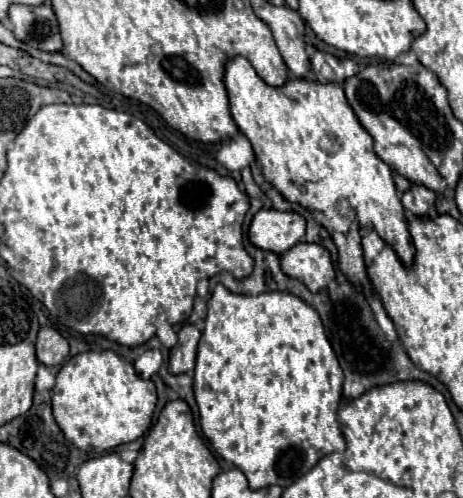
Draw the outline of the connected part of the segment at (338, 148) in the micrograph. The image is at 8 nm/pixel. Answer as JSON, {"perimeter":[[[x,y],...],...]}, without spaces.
{"perimeter":[[[236,56],[226,64],[224,84],[230,98],[232,118],[238,124],[240,132],[252,142],[258,164],[262,166],[264,178],[288,200],[300,204],[310,210],[314,220],[324,226],[338,250],[338,268],[348,282],[358,288],[372,288],[370,278],[366,274],[366,264],[362,256],[362,230],[374,230],[378,236],[392,246],[398,260],[404,266],[412,266],[414,244],[408,232],[406,212],[396,194],[396,186],[392,180],[392,170],[384,164],[374,148],[372,136],[360,126],[356,114],[352,112],[344,88],[340,84],[318,84],[310,80],[288,80],[282,88],[268,86],[252,68],[252,64],[244,56]]]}

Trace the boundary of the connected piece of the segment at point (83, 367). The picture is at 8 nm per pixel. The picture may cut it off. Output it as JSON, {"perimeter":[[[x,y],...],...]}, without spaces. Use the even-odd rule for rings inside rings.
{"perimeter":[[[112,350],[84,352],[84,354],[78,354],[78,356],[70,358],[60,368],[60,372],[56,376],[56,386],[52,390],[54,420],[56,420],[58,428],[62,430],[64,438],[68,442],[72,442],[82,452],[102,454],[102,452],[108,452],[108,450],[120,446],[120,444],[126,444],[126,442],[132,442],[132,440],[144,436],[146,430],[150,428],[154,408],[156,408],[154,382],[152,380],[142,380],[136,374],[134,366],[130,362],[118,358]]]}

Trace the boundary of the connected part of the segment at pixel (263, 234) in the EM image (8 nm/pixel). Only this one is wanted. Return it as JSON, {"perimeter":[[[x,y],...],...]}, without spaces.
{"perimeter":[[[260,210],[248,228],[248,238],[256,248],[284,254],[304,236],[306,222],[296,212]]]}

